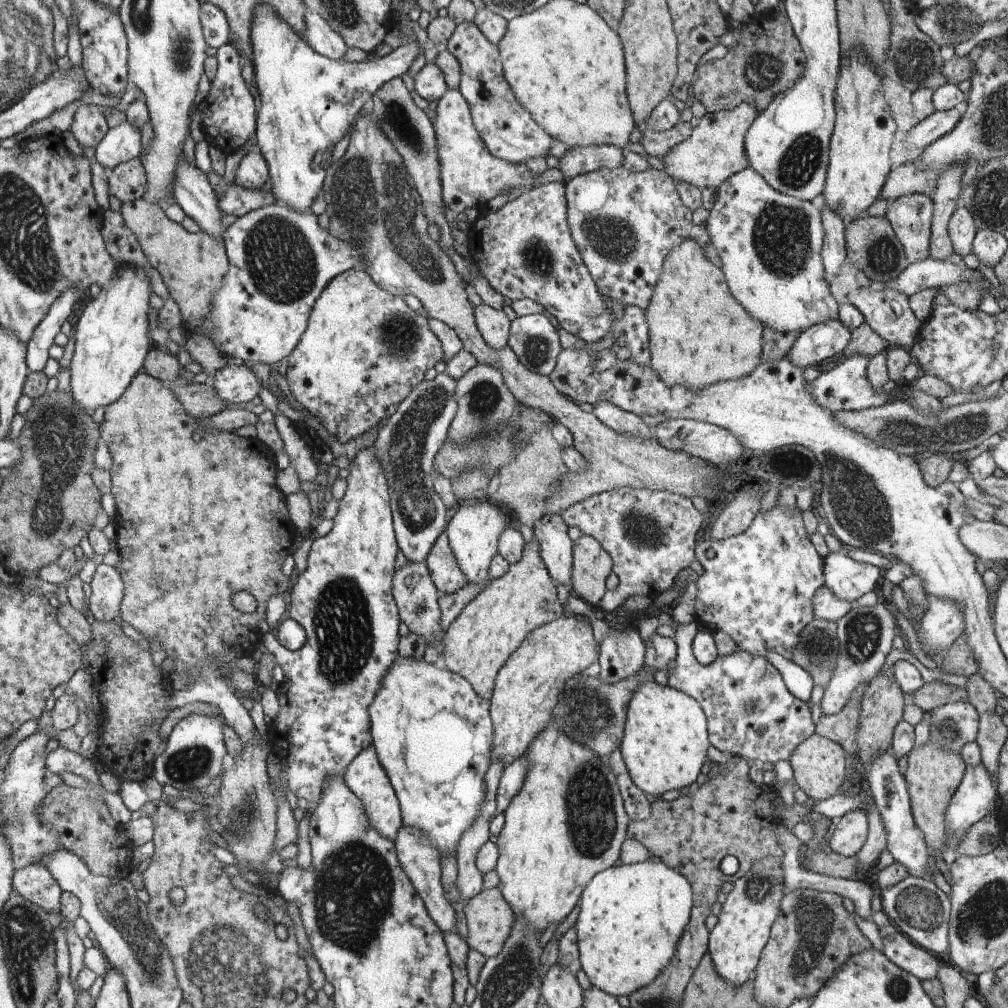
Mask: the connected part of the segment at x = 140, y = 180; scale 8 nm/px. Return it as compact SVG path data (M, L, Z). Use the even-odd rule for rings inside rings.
M140 158L118 164L108 178L109 194L123 203L140 200L147 191L146 170Z

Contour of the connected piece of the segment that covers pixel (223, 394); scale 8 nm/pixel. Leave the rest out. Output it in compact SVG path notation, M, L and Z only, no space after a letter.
M234 361L219 369L210 381L220 400L224 400L230 407L252 401L258 396L260 388L265 387L250 365Z

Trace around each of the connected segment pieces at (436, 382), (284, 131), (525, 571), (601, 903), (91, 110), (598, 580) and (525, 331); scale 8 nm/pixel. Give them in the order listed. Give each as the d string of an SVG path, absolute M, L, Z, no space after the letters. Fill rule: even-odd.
M441 372L433 380L423 380L397 405L388 423L379 429L373 443L387 484L390 486L391 512L395 516L396 540L409 562L424 562L438 536L446 530L448 507L433 487L434 458L448 436L449 426L458 412L457 381Z
M268 4L256 6L250 44L253 44L253 70L260 96L257 144L270 169L271 192L277 202L284 202L288 208L304 212L316 200L324 178L327 178L326 170L332 164L332 150L353 125L354 116L358 114L362 104L370 100L389 80L406 74L422 52L422 46L415 39L414 42L399 46L384 57L376 56L373 60L354 63L343 58L331 59L316 52L291 25L286 26L283 17L278 16Z
M534 537L524 547L522 560L511 564L504 576L492 579L460 612L442 638L440 664L463 676L484 700L492 698L499 671L527 636L564 615L556 598L556 586L552 584L546 567L540 556L540 542Z
M656 858L599 872L584 889L575 924L581 969L593 986L615 997L648 987L671 963L694 906L691 882Z
M85 104L74 112L70 132L84 148L92 148L106 136L108 129L102 108Z
M583 535L573 541L572 594L594 608L603 600L604 580L610 572L611 553L595 537Z
M528 314L512 321L511 338L507 341L526 368L550 376L562 352L558 338L556 328L544 314Z

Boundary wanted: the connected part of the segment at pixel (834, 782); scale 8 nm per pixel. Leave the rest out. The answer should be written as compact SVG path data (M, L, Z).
M814 733L798 744L796 750L788 760L793 768L796 785L804 790L812 802L828 800L839 792L840 786L846 779L846 760L849 756L840 746L840 743L828 740Z

